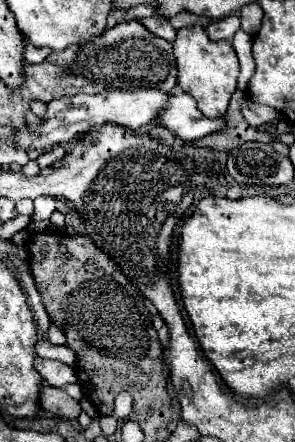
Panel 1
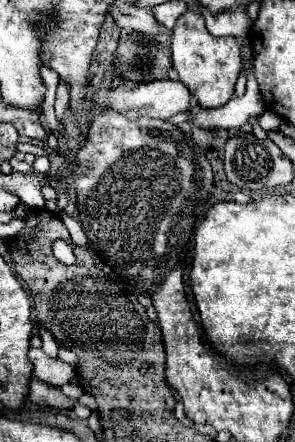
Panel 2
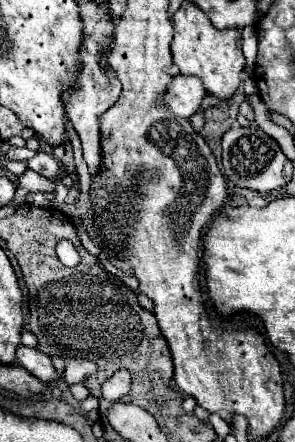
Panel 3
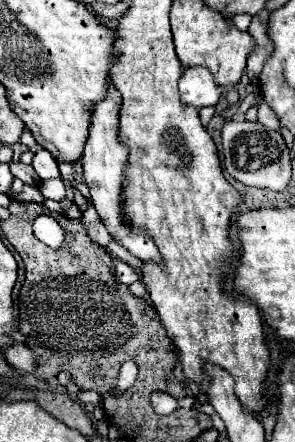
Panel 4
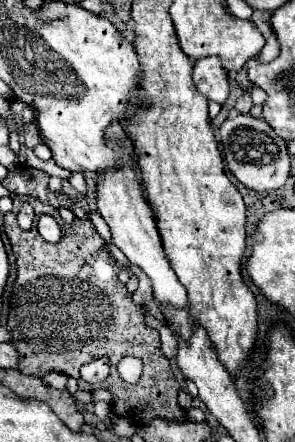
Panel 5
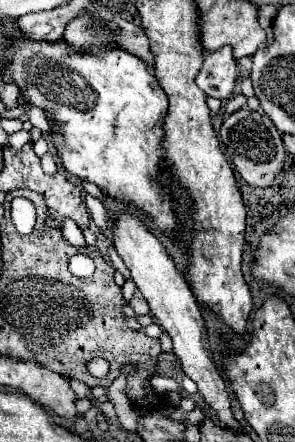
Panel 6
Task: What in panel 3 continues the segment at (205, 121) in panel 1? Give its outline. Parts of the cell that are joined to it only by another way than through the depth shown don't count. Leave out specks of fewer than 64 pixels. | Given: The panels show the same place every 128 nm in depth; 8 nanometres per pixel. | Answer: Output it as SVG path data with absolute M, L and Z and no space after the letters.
M246 26L242 30L242 52L244 52L244 58L246 58L246 72L248 76L252 76L252 70L254 70L254 62L256 62L256 32L252 26Z

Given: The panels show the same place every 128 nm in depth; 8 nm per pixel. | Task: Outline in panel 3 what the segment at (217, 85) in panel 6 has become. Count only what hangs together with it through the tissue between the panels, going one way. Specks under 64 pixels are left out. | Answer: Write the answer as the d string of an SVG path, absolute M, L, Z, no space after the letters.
M174 76L172 84L166 88L160 102L164 106L168 106L176 116L190 118L198 110L204 96L206 96L206 90L204 90L200 78Z

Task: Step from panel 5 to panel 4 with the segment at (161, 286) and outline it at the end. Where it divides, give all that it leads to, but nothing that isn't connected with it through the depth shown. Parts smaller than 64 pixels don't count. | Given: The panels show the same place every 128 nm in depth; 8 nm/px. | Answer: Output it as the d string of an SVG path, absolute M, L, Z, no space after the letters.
M108 78L108 92L102 100L98 100L98 104L94 104L92 114L90 114L90 128L88 128L88 142L84 146L84 154L80 158L82 168L84 168L84 182L90 190L90 198L94 200L96 212L102 218L104 226L108 228L108 232L124 246L128 248L130 254L134 254L140 260L152 260L152 262L162 262L160 260L160 252L156 248L156 244L152 242L152 238L148 234L144 234L142 230L138 232L136 228L130 228L124 222L122 216L122 178L124 178L124 166L128 160L128 148L120 144L118 140L118 112L120 112L120 92L116 90L116 86L112 84L112 80Z

